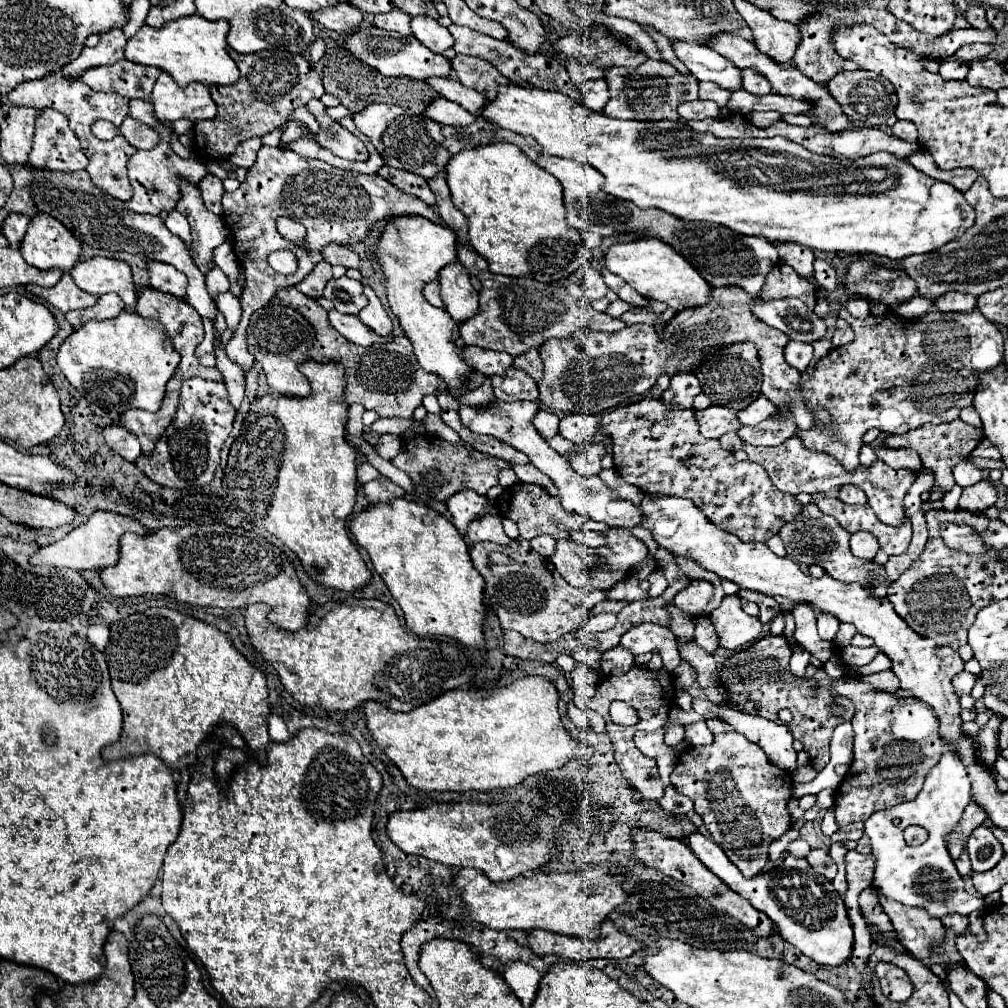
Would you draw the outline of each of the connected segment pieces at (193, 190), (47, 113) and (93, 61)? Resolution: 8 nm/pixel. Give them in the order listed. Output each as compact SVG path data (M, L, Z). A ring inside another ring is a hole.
M181 181L181 199L177 201L175 211L187 217L193 235L191 255L195 257L195 263L201 269L201 273L207 273L207 261L211 261L213 249L227 239L227 225L221 217L213 215L205 207L199 187L189 181Z
M55 109L41 111L29 163L49 171L77 171L87 167L87 157L63 113Z
M109 29L109 33L99 33L99 43L95 47L85 47L83 53L63 67L65 77L81 79L81 73L85 69L101 67L101 65L113 65L123 59L127 37L123 35L123 29Z

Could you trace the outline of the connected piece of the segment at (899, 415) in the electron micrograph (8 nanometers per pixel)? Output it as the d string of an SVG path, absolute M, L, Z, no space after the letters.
M839 309L839 317L843 317L845 321L849 321L849 325L853 327L855 331L855 341L849 343L849 345L841 345L833 351L829 351L823 359L817 361L813 373L801 373L801 381L797 383L801 387L801 393L803 393L803 401L805 405L809 407L809 411L817 411L817 407L823 407L829 411L829 417L833 421L833 429L821 425L821 421L817 421L817 417L813 417L815 425L813 425L813 431L797 431L795 435L801 437L803 445L807 445L811 451L821 451L821 453L827 453L831 457L835 457L847 471L853 471L857 465L859 465L859 449L863 445L863 433L871 427L877 427L885 433L891 433L891 435L901 435L901 433L907 433L907 431L913 431L925 423L947 423L947 421L953 421L959 417L959 411L967 405L973 403L973 397L975 397L975 387L977 387L977 381L975 381L975 373L981 373L981 371L989 371L993 367L997 367L1001 361L1003 361L1003 335L1001 331L997 329L997 325L993 325L991 321L985 321L985 317L981 317L981 313L973 311L973 313L941 313L941 311L929 311L927 315L919 317L919 319L903 319L903 317L897 317L893 315L891 311L883 313L883 315L869 315L867 319L855 319L849 315L847 309Z

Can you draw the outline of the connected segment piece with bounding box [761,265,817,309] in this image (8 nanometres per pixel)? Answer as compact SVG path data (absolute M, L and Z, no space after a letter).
M775 265L761 289L761 301L773 301L773 299L783 299L783 297L797 297L809 309L813 309L817 301L815 289L807 279L797 275L793 267Z

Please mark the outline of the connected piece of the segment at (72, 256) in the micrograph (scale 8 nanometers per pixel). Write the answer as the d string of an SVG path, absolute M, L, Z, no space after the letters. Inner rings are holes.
M35 213L19 251L33 267L61 267L63 271L69 271L79 261L81 245L63 223L45 213Z

